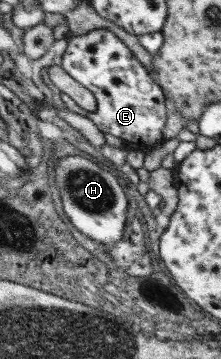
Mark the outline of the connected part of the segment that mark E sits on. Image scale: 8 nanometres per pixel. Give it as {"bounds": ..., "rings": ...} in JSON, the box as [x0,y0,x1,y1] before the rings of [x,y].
{"bounds":[60,28,168,148],"rings":[[[96,28],[82,36],[70,35],[68,41],[60,67],[78,84],[94,93],[96,109],[94,112],[85,111],[72,101],[68,94],[62,93],[61,99],[66,108],[77,115],[90,119],[103,134],[108,133],[124,142],[136,143],[141,148],[163,143],[165,141],[163,131],[168,113],[163,89],[148,73],[146,67],[129,51],[128,46],[124,46],[120,38],[107,28]]]}

